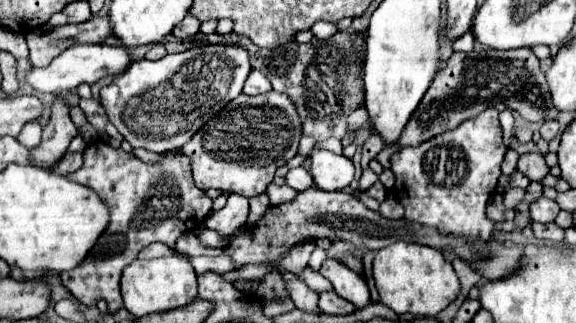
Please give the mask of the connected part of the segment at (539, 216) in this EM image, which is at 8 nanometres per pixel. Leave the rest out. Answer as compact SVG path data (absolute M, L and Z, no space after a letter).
M539 197L537 201L531 203L529 213L531 213L531 221L535 223L551 223L559 213L559 205L553 199Z

